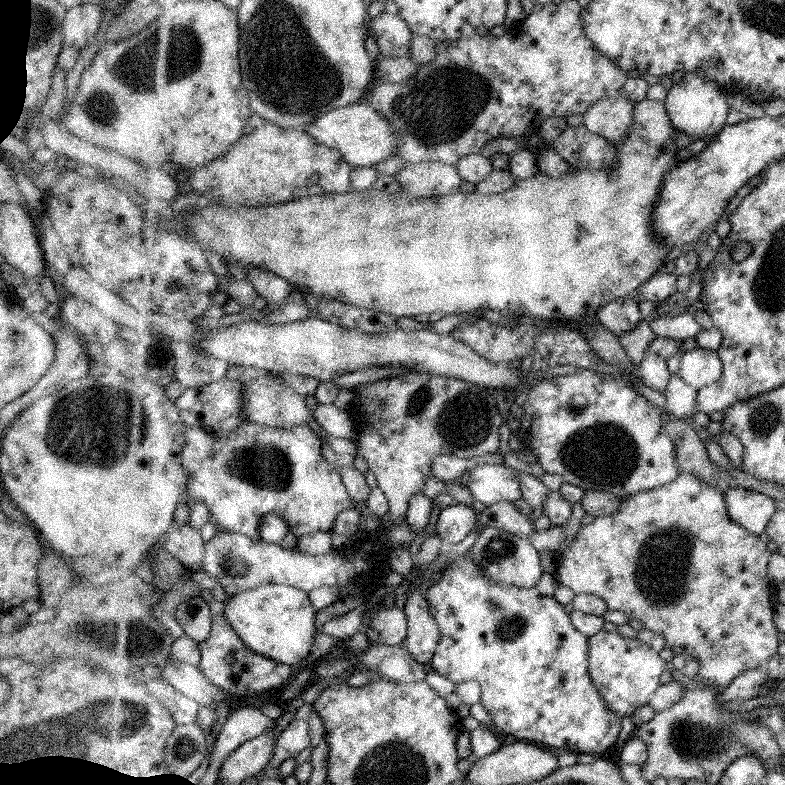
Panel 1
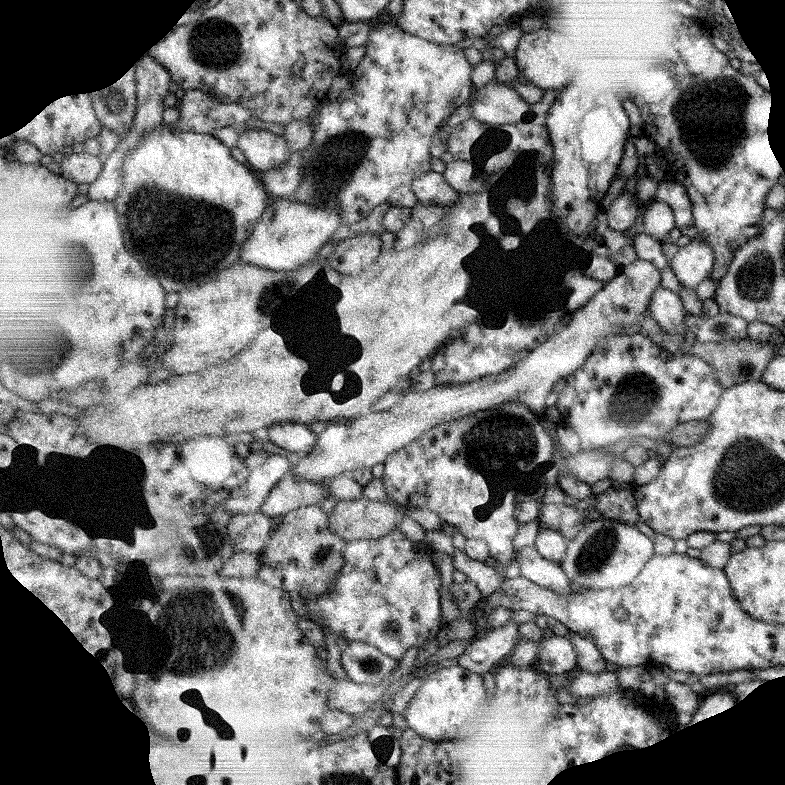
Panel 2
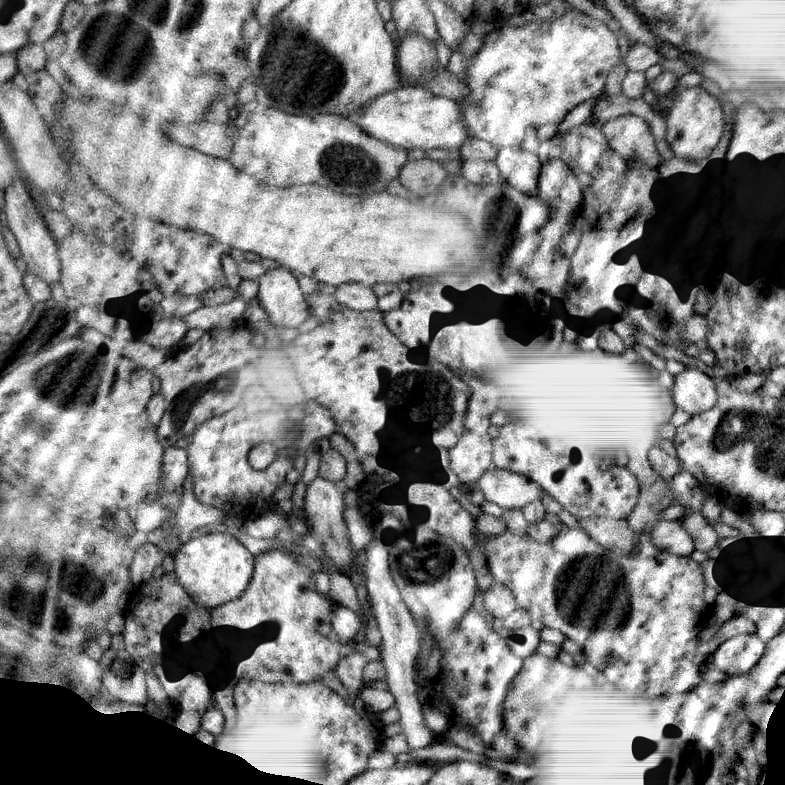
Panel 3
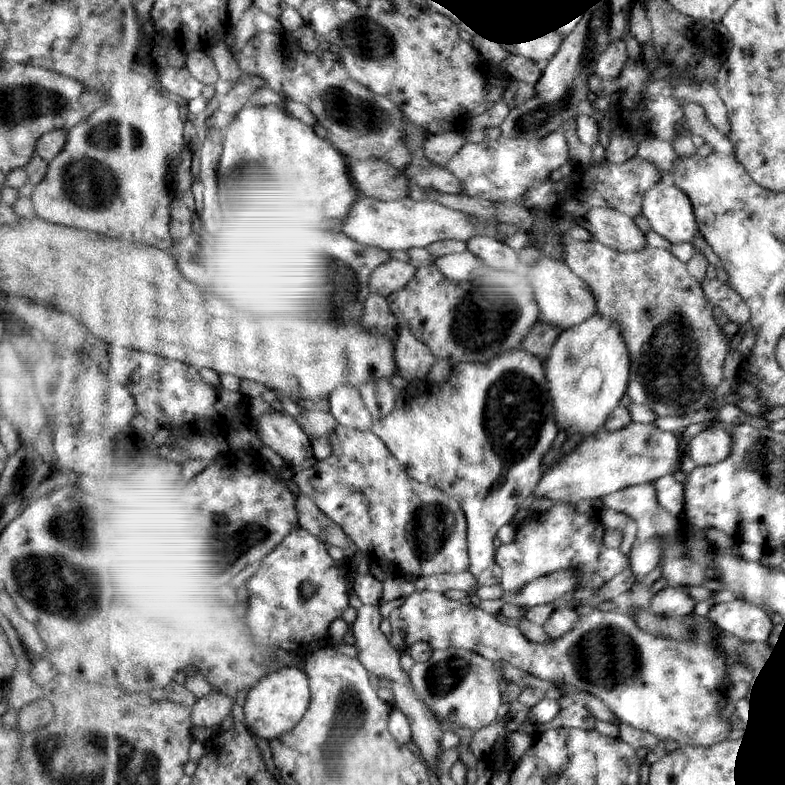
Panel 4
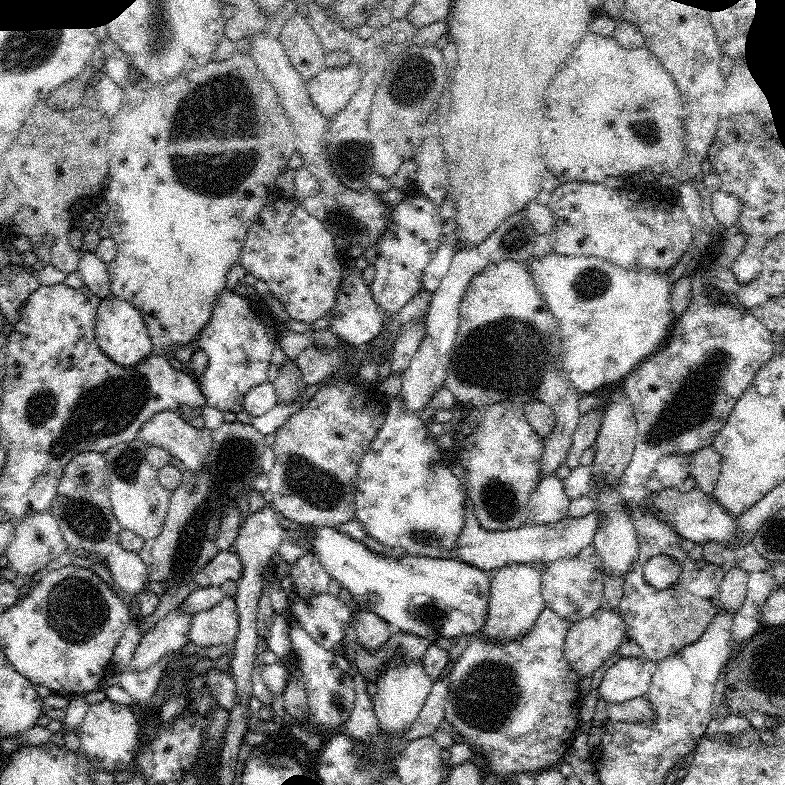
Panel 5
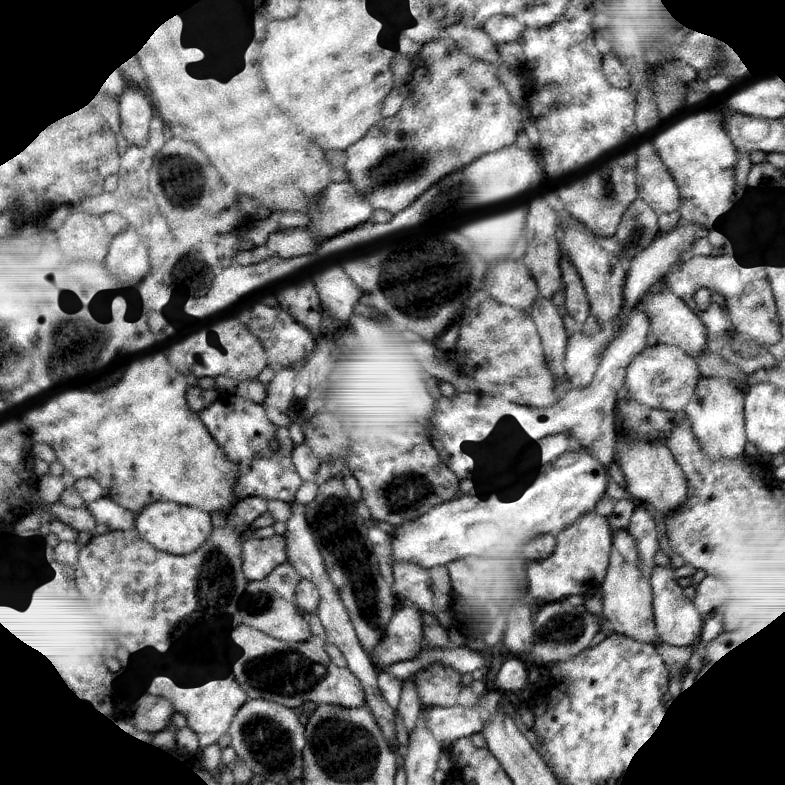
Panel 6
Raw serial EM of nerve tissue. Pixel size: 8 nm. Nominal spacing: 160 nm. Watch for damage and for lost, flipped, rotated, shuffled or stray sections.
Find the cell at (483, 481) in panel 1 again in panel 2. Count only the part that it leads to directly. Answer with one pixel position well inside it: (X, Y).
(593, 465)

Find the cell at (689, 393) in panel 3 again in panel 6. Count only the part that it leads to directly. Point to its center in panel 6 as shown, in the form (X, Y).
(679, 625)

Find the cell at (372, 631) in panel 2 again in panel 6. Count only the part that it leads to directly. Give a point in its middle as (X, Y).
(241, 429)

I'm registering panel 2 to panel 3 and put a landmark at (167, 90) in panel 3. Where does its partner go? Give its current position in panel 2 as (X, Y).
(102, 345)

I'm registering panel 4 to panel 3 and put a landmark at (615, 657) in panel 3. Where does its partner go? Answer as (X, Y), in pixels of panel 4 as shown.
(652, 716)

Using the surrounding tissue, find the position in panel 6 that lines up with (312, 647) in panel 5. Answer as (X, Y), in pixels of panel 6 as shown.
(517, 616)

